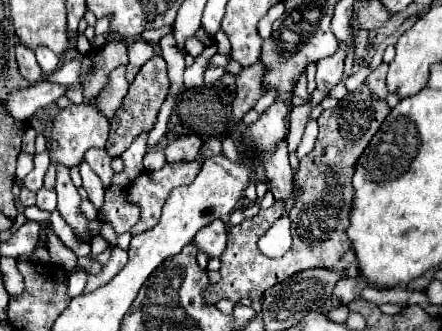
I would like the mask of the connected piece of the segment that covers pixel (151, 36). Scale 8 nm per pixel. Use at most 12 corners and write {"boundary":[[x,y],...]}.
{"boundary":[[172,26],[145,30],[142,39],[158,43],[160,39],[172,32]]}

